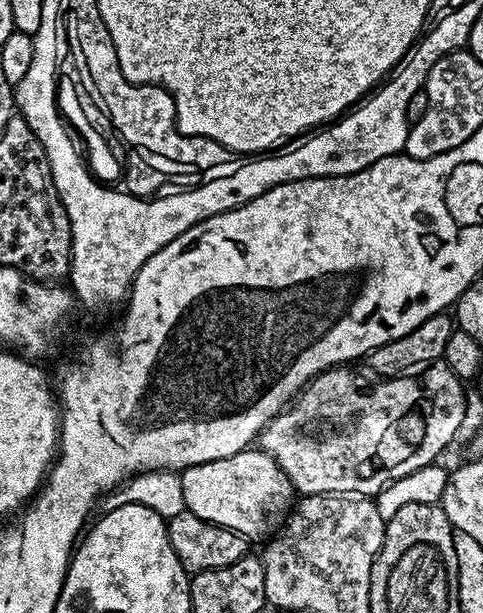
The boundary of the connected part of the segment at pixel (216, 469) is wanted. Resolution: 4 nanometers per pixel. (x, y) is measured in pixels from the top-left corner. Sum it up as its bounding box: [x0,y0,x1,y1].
[182,447,297,541]

